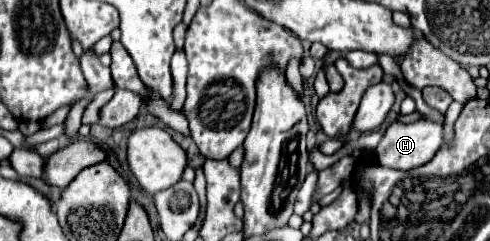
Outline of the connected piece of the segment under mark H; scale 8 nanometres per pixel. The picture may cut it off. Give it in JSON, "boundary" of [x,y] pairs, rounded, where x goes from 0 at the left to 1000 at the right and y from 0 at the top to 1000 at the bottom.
{"boundary":[[[853,494],[845,510],[804,502],[776,602],[767,610],[771,685],[800,701],[849,701],[873,676],[902,610],[902,519],[878,494]]]}

